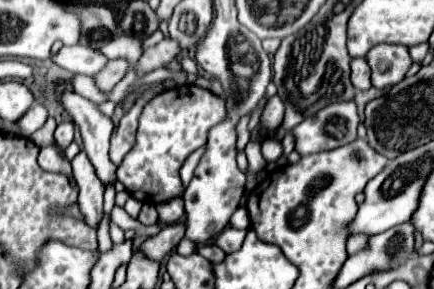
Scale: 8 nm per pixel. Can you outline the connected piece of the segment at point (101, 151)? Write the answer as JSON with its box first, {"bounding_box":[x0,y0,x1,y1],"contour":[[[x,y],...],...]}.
{"bounding_box":[61,90,115,186],"contour":[[[65,90],[61,94],[61,106],[65,114],[73,120],[75,126],[79,126],[81,136],[83,136],[83,148],[95,166],[97,176],[103,180],[107,186],[109,182],[115,182],[115,166],[109,160],[109,142],[111,142],[111,132],[113,120],[105,116],[99,106],[81,94],[73,90]]]}

